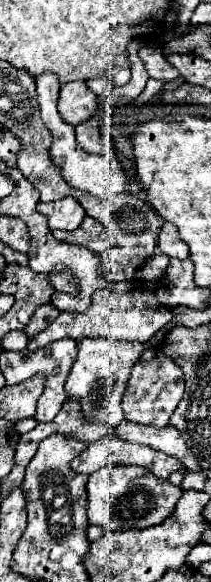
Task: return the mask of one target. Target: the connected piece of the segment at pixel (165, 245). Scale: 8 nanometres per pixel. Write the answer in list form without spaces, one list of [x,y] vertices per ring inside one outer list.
[[[164,223],[158,235],[158,247],[164,255],[176,257],[176,259],[186,259],[188,257],[188,245],[178,237],[176,225]]]

